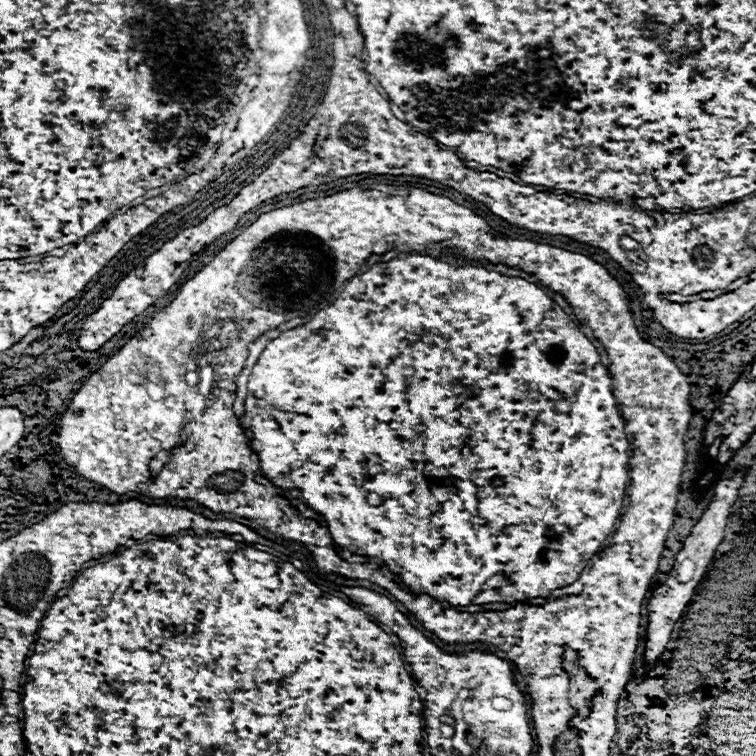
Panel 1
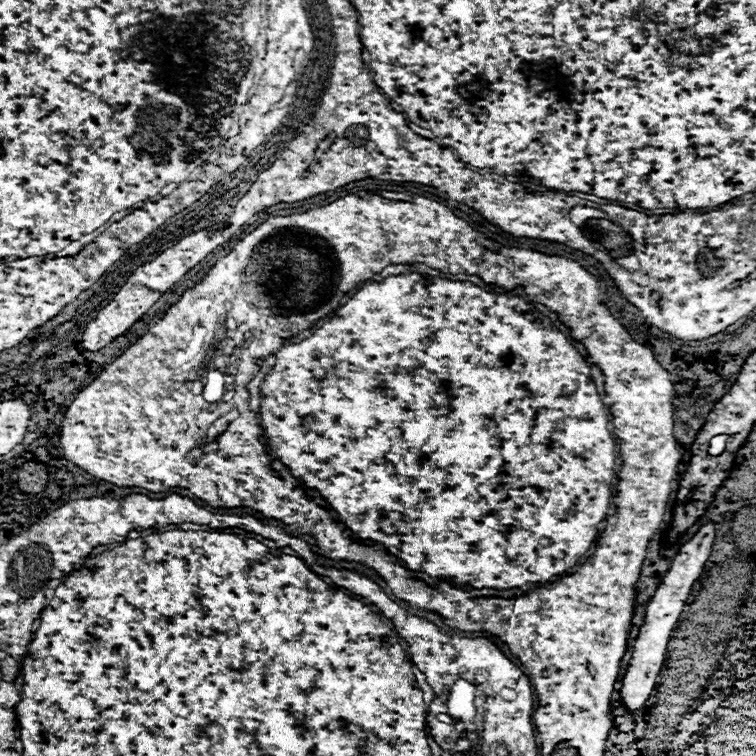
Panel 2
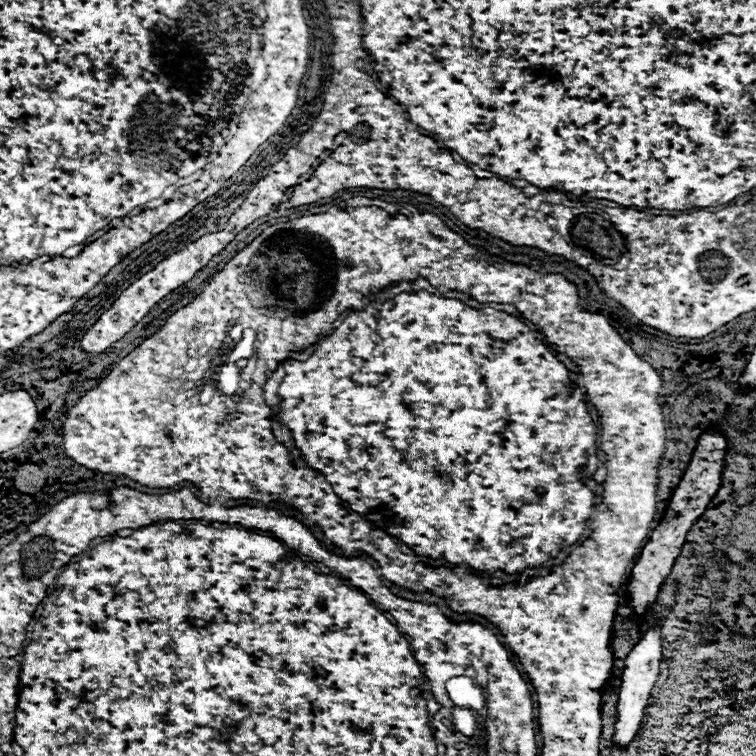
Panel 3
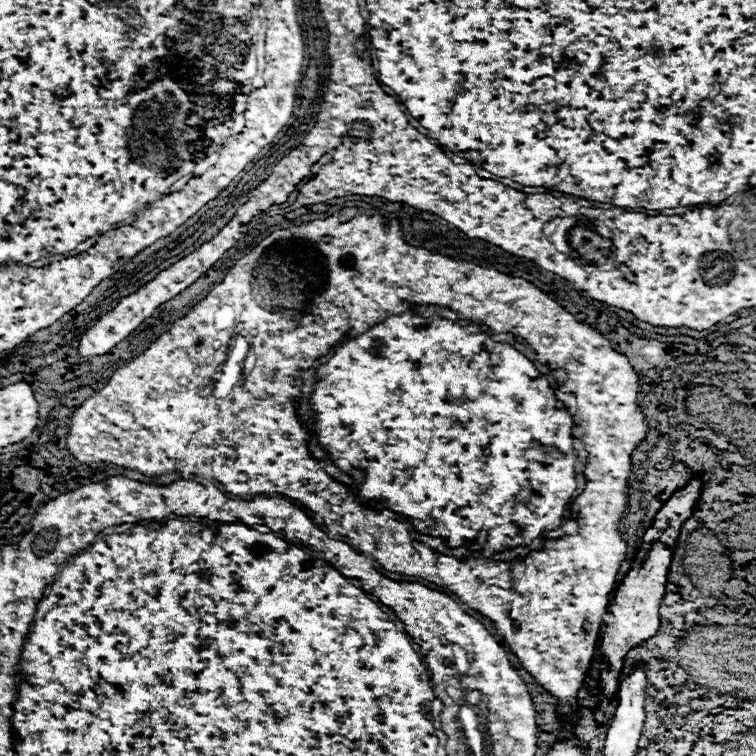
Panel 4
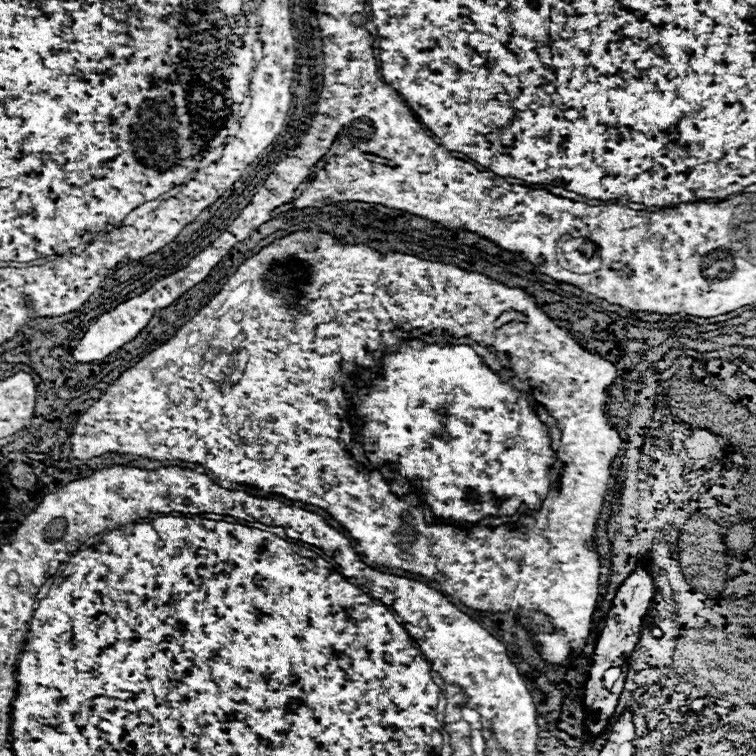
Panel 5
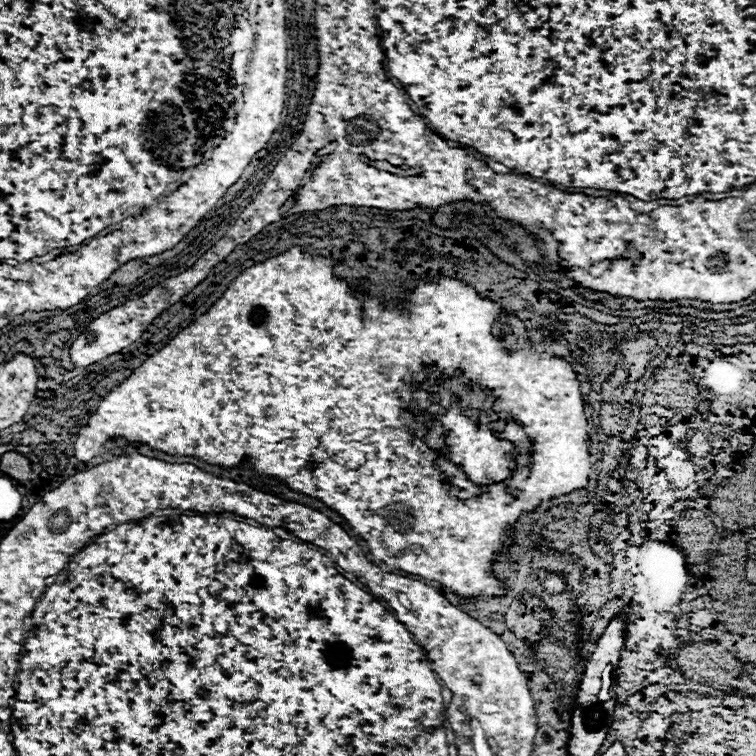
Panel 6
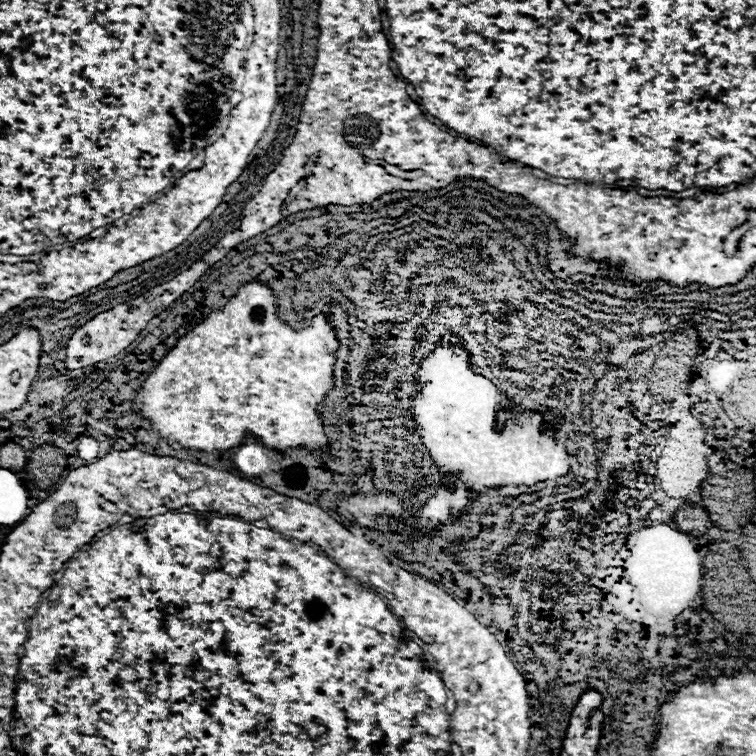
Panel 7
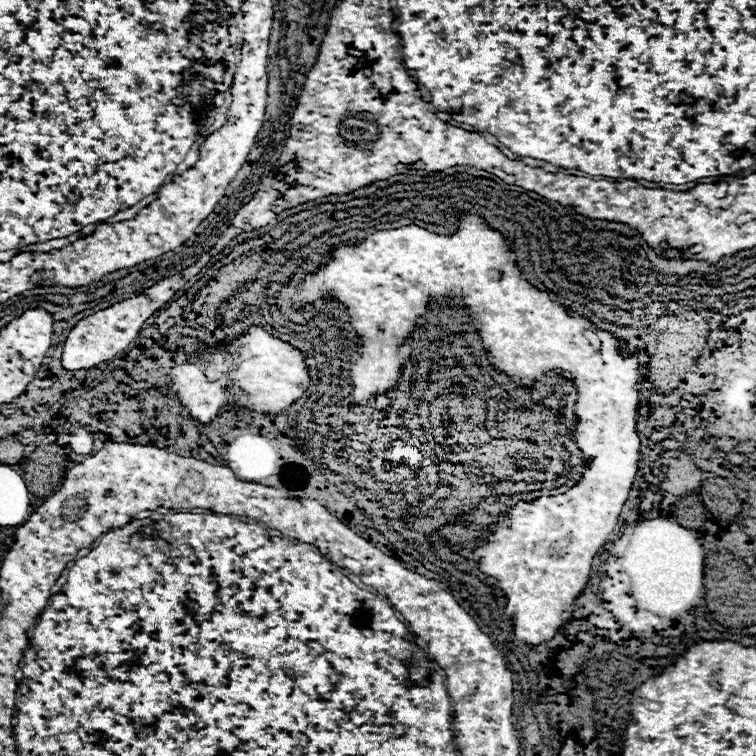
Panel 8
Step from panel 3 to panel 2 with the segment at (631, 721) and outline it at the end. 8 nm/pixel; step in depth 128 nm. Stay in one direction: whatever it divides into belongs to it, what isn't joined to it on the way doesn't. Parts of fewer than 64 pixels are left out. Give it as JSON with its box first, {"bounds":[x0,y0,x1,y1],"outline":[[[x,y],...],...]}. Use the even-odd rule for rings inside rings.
{"bounds":[622,522,716,710],"outline":[[[714,522],[702,524],[702,528],[684,546],[680,546],[678,554],[674,556],[674,562],[672,562],[670,572],[664,576],[662,584],[658,586],[658,590],[654,592],[652,600],[646,606],[644,624],[642,624],[640,634],[636,638],[630,666],[628,666],[628,670],[626,670],[624,678],[622,678],[622,700],[632,710],[644,706],[646,698],[650,696],[650,692],[652,692],[652,688],[656,684],[656,676],[658,676],[658,672],[660,672],[660,668],[664,664],[664,654],[666,654],[666,646],[668,646],[668,640],[670,640],[670,632],[678,624],[678,618],[680,618],[680,614],[682,614],[682,610],[686,606],[688,596],[690,596],[692,584],[704,572],[704,564],[706,564],[706,560],[710,556],[714,538],[716,538]]]}

